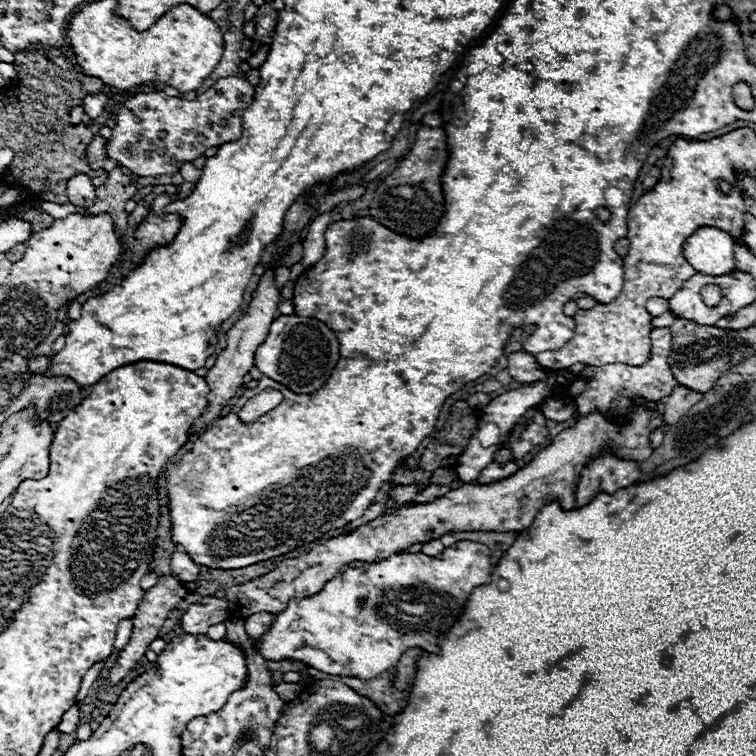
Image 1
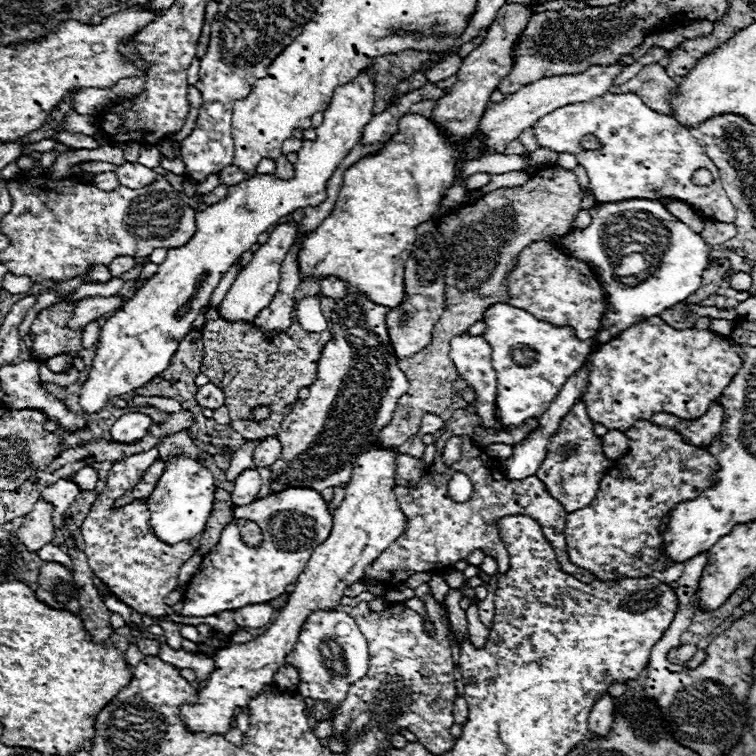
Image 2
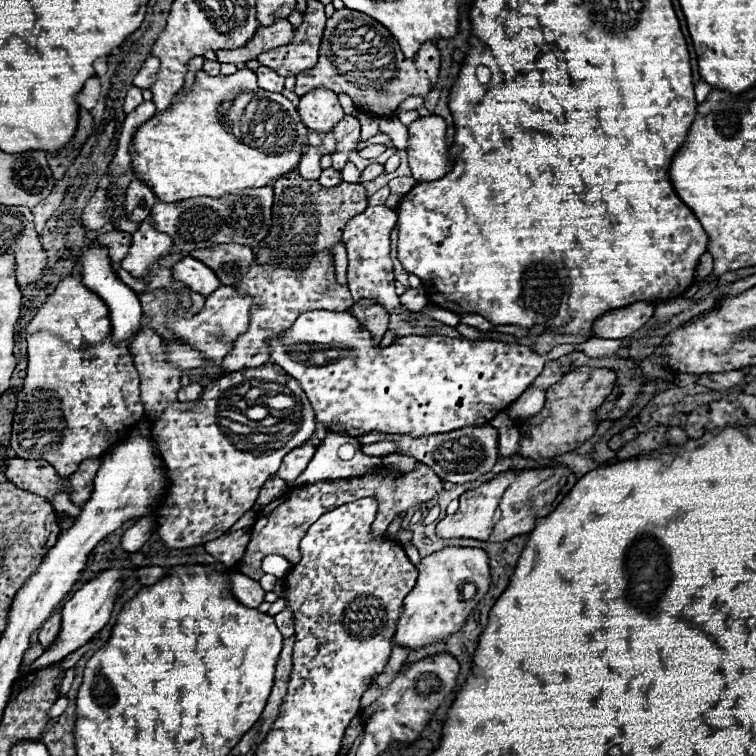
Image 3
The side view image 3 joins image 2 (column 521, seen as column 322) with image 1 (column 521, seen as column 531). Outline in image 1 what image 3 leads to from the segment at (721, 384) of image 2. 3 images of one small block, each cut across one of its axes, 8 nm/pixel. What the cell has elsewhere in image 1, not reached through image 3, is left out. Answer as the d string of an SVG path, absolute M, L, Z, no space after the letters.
M526 350L508 354L508 370L510 370L512 380L516 380L520 384L534 384L534 382L546 380L546 376L548 376L546 368L542 368L538 364L536 356Z

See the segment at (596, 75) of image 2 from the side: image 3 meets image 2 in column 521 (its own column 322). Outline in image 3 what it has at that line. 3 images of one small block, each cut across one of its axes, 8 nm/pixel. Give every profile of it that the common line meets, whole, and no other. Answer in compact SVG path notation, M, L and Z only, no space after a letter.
M318 88L300 98L298 114L310 130L316 130L318 134L326 134L344 118L346 112L342 110L338 96L334 92Z

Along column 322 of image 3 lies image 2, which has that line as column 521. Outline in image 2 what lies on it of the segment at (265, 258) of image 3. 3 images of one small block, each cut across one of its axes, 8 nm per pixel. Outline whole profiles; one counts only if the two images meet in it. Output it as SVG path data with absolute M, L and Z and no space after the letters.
M544 168L530 182L518 188L498 188L472 204L450 210L438 220L438 230L446 238L446 308L434 324L430 346L400 360L400 370L408 376L410 388L400 396L396 412L378 436L382 448L396 450L404 440L420 430L426 412L442 414L454 396L454 380L460 376L448 356L450 340L482 318L488 306L508 300L508 274L516 266L516 256L532 242L552 242L554 236L564 236L572 230L574 216L580 210L582 188L574 172L564 168Z

